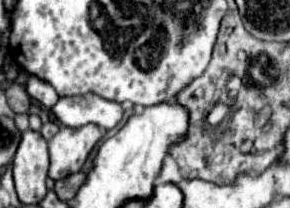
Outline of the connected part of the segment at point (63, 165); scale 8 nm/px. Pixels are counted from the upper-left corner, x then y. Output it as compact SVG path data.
M86 124L80 128L60 128L60 132L48 142L50 150L48 176L52 180L62 180L78 172L100 138L102 138L100 128L94 124Z

